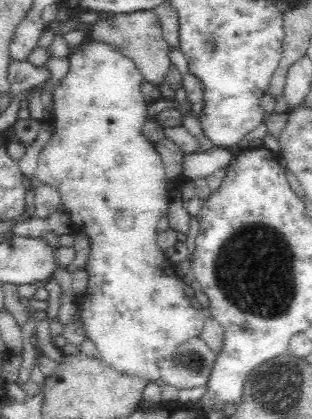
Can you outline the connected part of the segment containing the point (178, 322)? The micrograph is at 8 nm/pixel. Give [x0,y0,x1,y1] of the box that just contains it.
[36,36,206,383]

